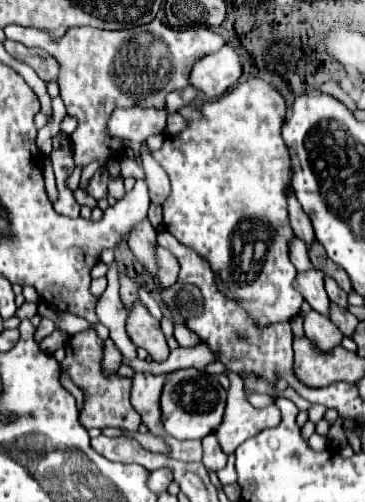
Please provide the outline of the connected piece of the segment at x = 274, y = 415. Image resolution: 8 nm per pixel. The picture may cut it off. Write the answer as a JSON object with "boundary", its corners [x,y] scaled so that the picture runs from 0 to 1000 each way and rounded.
{"boundary":[[[630,745],[625,773],[625,805],[619,825],[592,857],[597,884],[619,904],[641,904],[641,896],[679,873],[701,869],[723,853],[745,853],[767,845],[767,817],[745,805],[729,813],[696,813],[663,777],[663,757],[652,745]]]}

